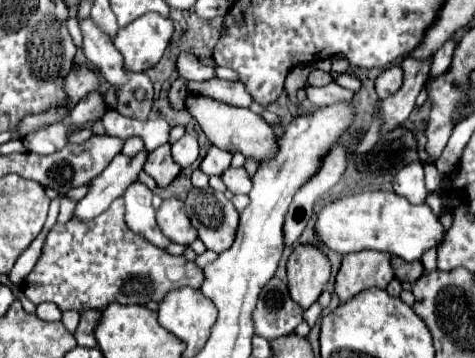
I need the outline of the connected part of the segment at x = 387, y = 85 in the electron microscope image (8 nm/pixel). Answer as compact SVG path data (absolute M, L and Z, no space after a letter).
M391 65L389 69L381 71L379 77L375 79L377 97L385 99L385 97L393 95L393 91L397 91L397 87L401 87L401 79L403 79L403 71L399 65Z

